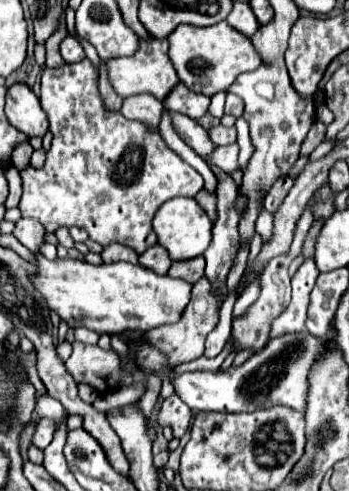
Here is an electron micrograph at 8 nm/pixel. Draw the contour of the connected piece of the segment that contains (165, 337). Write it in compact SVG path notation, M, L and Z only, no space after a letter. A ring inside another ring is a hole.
M205 277L193 285L193 295L189 301L189 307L185 309L185 315L181 317L179 323L173 323L169 327L157 327L153 331L147 333L147 337L153 341L155 347L161 347L167 353L169 365L181 365L185 361L193 361L197 357L203 355L203 343L209 331L215 329L219 321L219 307L217 307L217 299L213 299L213 295L209 295L209 283L205 283Z

